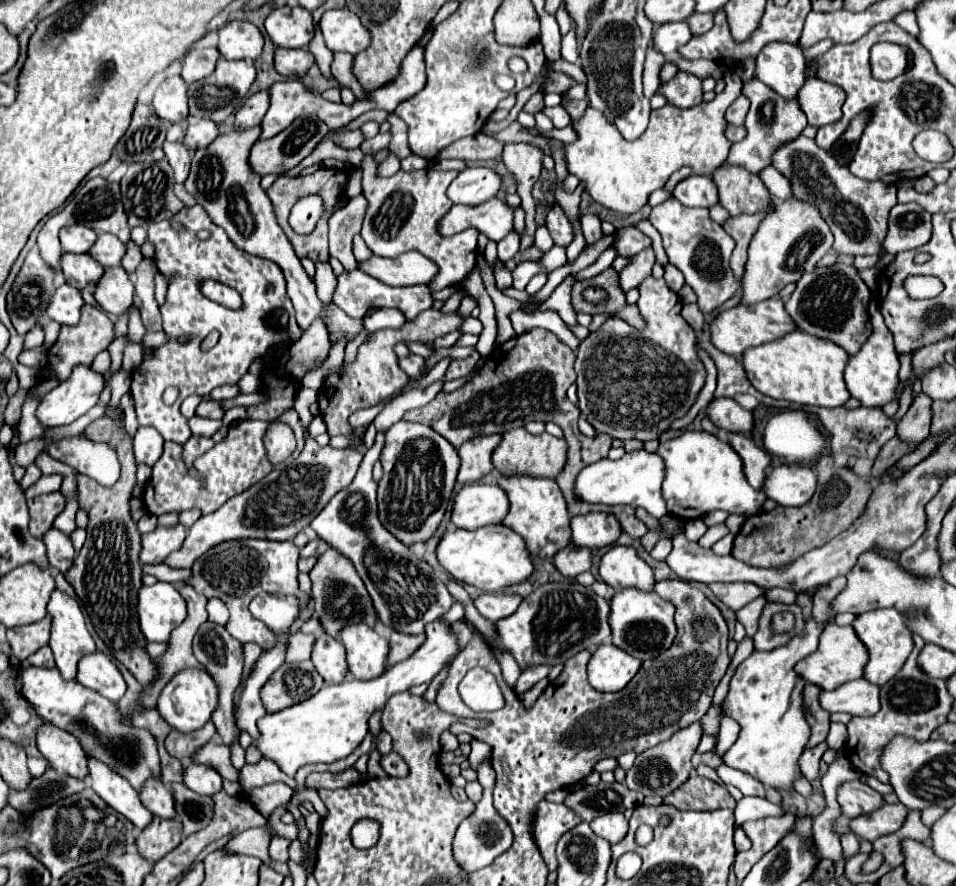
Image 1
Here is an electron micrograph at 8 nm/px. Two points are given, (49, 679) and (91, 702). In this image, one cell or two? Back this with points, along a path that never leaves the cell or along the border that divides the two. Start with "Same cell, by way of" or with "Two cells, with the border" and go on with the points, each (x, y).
Same cell, by way of (71, 697)

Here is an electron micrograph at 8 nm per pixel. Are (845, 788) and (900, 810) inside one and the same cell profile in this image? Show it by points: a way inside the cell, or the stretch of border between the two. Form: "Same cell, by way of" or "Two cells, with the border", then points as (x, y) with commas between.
Two cells, with the border (846, 821), (849, 821), (850, 819), (855, 819), (856, 817), (868, 813), (873, 813), (876, 809), (882, 807), (882, 805), (884, 805), (885, 802)

